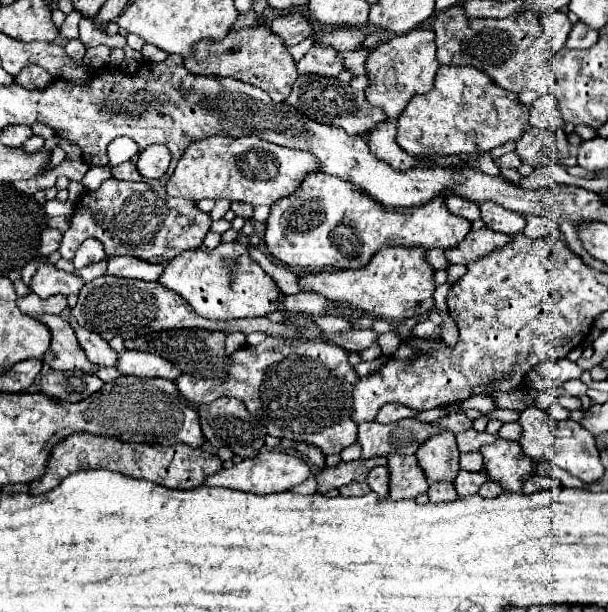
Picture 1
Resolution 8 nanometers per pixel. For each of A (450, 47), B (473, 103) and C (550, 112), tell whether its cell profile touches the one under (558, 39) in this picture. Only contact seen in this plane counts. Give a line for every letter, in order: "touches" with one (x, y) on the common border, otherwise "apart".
A: touches (541, 25)
B: apart
C: apart

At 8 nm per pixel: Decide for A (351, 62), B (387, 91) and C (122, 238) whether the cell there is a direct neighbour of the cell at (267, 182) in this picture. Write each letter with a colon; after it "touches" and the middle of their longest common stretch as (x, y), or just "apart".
A: apart
B: apart
C: touches (177, 196)

